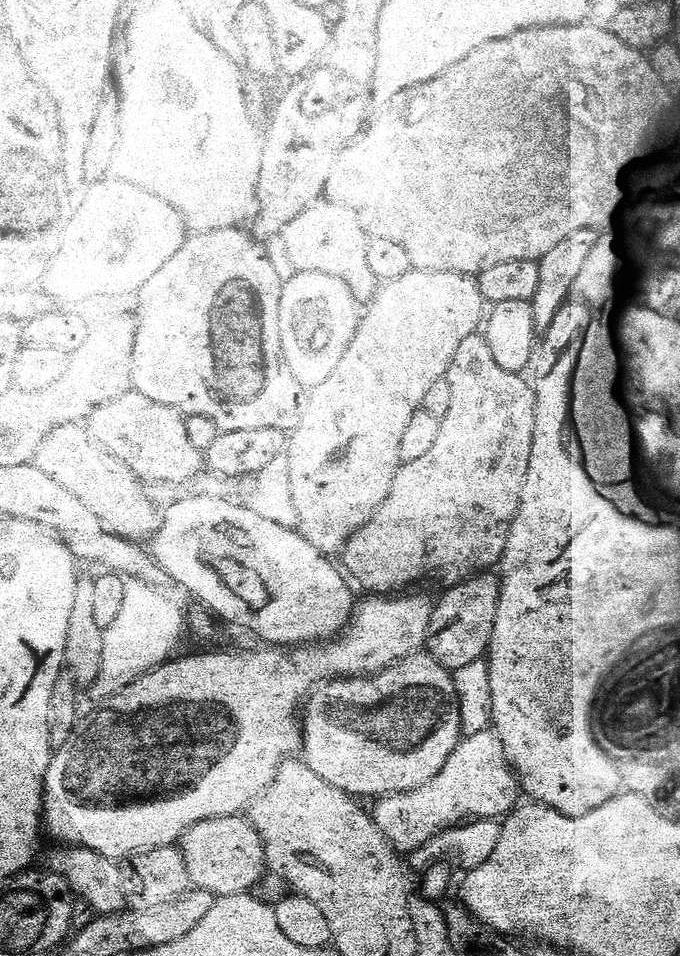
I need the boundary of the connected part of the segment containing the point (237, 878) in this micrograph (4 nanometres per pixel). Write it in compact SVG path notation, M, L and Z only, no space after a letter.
M243 819L195 828L182 842L182 855L193 889L216 904L245 900L253 895L252 887L266 876L262 838L258 838L251 822Z

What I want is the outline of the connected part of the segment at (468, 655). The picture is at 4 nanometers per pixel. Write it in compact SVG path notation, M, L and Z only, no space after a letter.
M485 566L465 576L457 576L451 581L448 589L441 591L434 602L434 610L430 614L430 630L426 645L427 655L438 662L447 672L462 670L462 666L470 666L470 662L485 659L488 640L492 636L493 623L490 614L494 610L494 594L496 593L496 577L491 567Z

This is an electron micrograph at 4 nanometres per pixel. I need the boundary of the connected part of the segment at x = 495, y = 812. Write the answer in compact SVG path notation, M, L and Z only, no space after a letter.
M491 731L473 736L464 736L460 745L450 754L450 758L426 786L418 790L410 790L393 796L381 796L375 801L376 809L371 809L370 815L373 824L380 833L390 842L390 846L401 854L411 854L420 847L426 846L436 836L452 829L459 828L469 821L494 820L503 821L516 811L522 800L522 789L515 773L509 768L500 750L500 743Z

